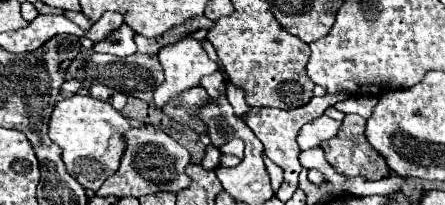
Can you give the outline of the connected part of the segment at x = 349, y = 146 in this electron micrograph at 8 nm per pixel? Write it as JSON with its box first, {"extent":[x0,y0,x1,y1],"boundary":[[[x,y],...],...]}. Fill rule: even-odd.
{"extent":[320,115,390,181],"boundary":[[[344,115],[344,121],[338,129],[338,133],[320,143],[320,147],[326,153],[326,161],[336,169],[336,173],[344,175],[344,177],[364,177],[368,181],[376,181],[376,179],[384,179],[390,175],[390,169],[384,161],[382,155],[376,153],[376,149],[366,141],[364,137],[364,117],[360,115]]]}

